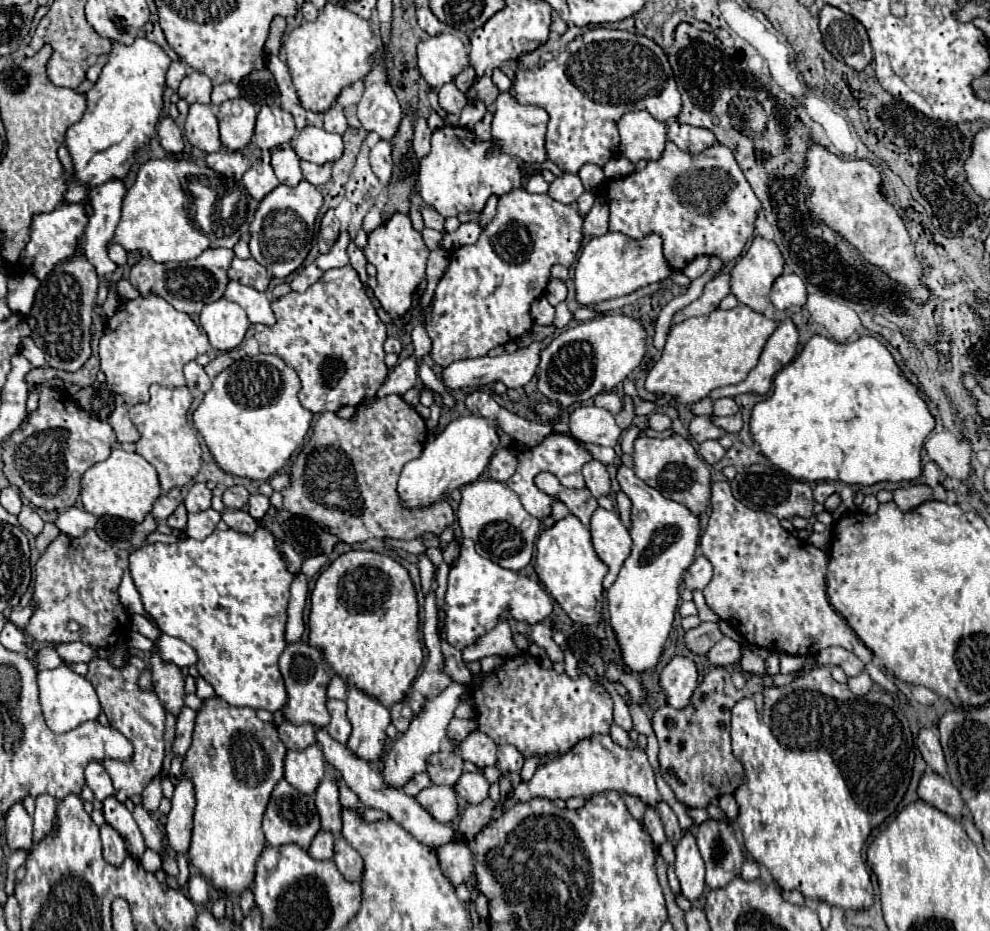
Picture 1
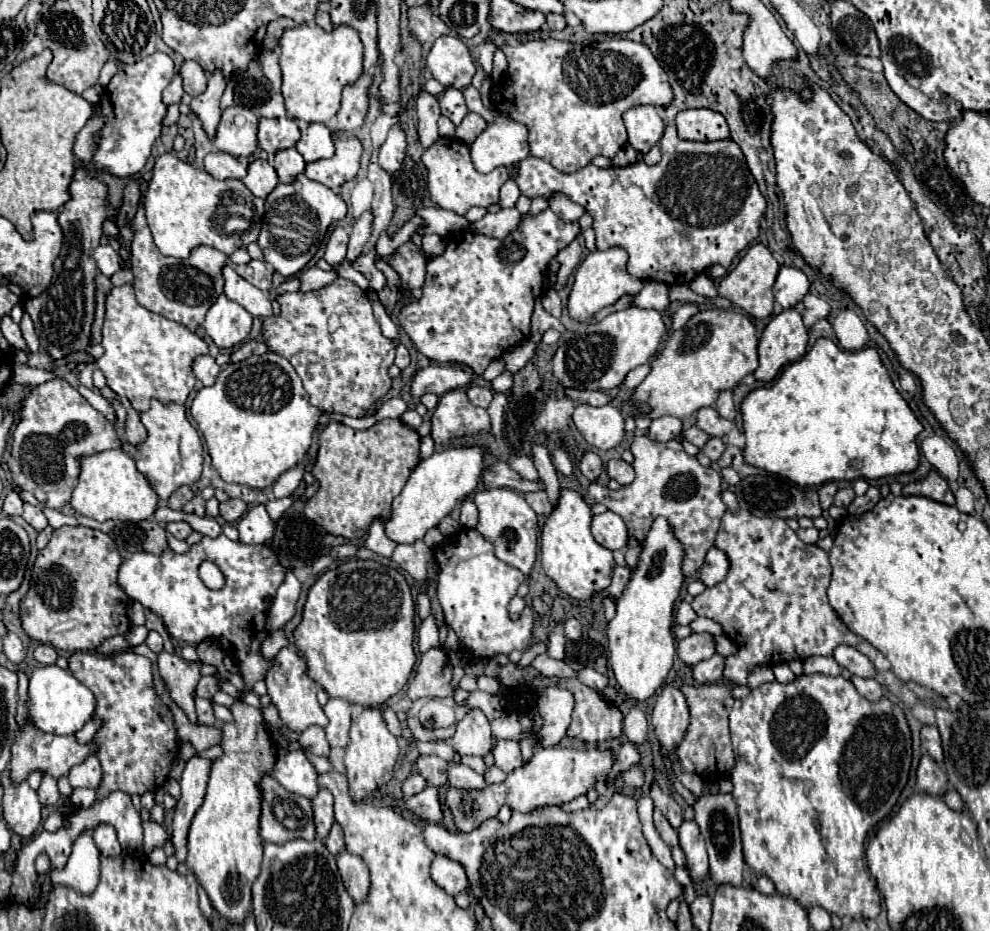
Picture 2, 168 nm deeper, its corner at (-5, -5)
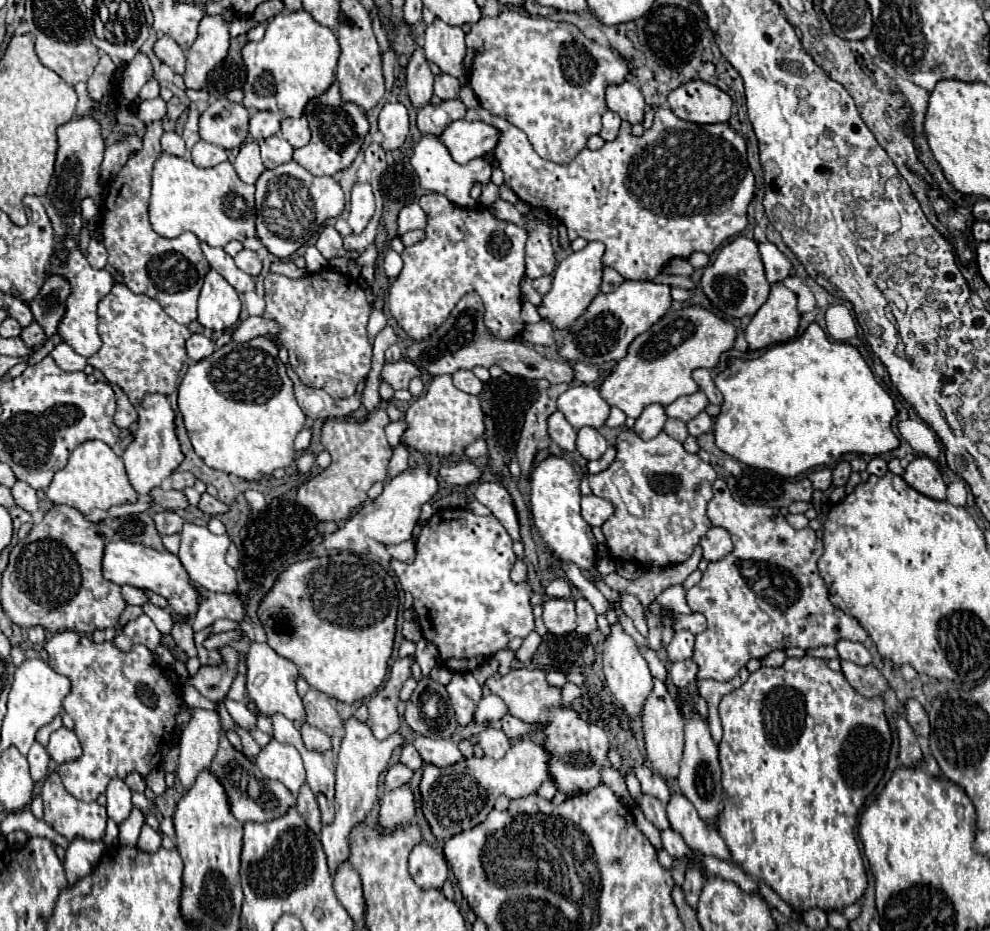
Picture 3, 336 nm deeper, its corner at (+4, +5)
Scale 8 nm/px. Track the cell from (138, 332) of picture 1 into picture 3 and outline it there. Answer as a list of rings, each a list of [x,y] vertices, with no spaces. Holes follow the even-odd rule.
[[[116,282],[112,292],[98,302],[98,318],[102,348],[88,358],[90,366],[98,368],[110,384],[118,384],[134,406],[142,402],[146,392],[172,394],[176,390],[180,370],[188,360],[184,342],[190,332],[186,326],[170,318],[156,300],[134,294]]]

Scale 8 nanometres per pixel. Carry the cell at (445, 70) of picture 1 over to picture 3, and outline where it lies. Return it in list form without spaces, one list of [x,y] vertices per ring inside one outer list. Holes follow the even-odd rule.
[[[436,18],[424,34],[424,44],[422,44],[428,62],[434,62],[442,68],[442,72],[452,74],[460,80],[462,90],[460,90],[460,100],[468,106],[474,108],[478,106],[478,98],[474,92],[466,86],[466,74],[462,70],[462,58],[466,54],[464,46],[464,30],[460,26],[450,26]]]

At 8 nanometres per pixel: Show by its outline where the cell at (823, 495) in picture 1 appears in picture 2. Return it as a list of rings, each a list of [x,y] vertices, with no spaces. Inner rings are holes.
[[[827,482],[827,484],[823,484],[817,492],[819,492],[821,508],[827,510],[827,508],[833,504],[833,496],[835,496],[835,492],[837,492],[837,484],[835,484],[835,482]]]

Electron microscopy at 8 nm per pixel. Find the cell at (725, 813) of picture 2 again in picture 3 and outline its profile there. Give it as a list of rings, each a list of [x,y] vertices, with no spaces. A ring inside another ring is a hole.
[[[692,706],[692,714],[684,716],[684,730],[686,730],[686,746],[684,756],[680,764],[680,776],[678,784],[684,792],[684,796],[696,806],[698,814],[716,826],[716,818],[722,810],[722,770],[718,760],[718,744],[712,740],[708,720],[698,716],[698,712]]]

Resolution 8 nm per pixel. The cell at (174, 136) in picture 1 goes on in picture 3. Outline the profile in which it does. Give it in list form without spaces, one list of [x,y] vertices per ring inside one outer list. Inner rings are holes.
[[[164,132],[162,134],[162,150],[166,154],[174,154],[174,156],[184,156],[186,154],[184,140],[176,132]]]

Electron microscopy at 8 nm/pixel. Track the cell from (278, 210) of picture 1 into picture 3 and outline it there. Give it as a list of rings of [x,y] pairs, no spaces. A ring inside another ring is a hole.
[[[294,160],[264,170],[256,180],[256,232],[262,244],[282,260],[310,240],[326,218],[338,216],[344,206],[344,192],[332,176],[314,176]]]

